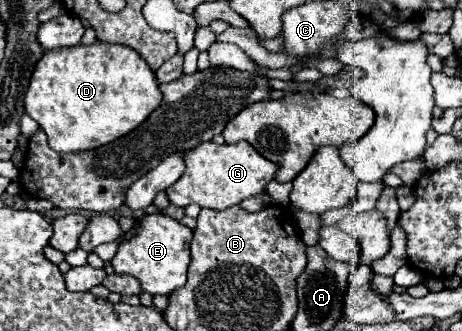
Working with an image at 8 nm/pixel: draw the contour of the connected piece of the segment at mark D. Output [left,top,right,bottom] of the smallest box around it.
[24,42,162,152]

